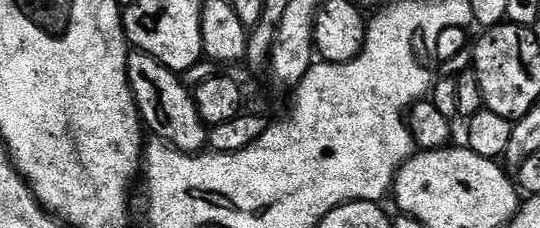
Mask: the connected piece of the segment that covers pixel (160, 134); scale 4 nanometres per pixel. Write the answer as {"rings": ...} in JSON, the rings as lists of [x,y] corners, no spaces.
{"rings":[[[133,50],[129,53],[129,85],[137,100],[144,127],[156,139],[164,140],[180,152],[201,154],[206,151],[209,128],[201,121],[201,115],[193,101],[193,93],[185,87],[184,79],[178,73],[164,68],[147,53]]]}

